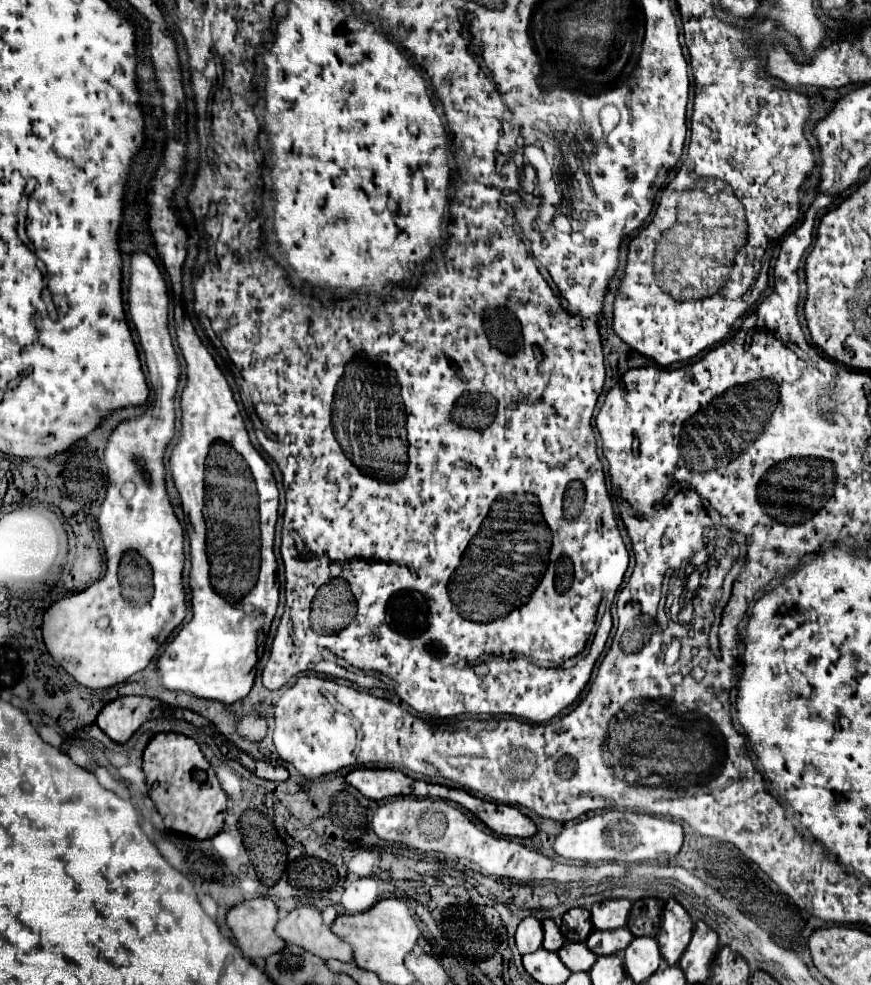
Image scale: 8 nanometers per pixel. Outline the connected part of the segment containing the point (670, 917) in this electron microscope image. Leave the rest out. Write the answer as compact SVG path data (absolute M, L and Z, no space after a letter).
M670 899L664 907L664 915L662 915L662 923L656 935L662 959L668 965L676 965L678 959L682 957L684 949L688 947L692 937L692 919L686 913L686 909Z

